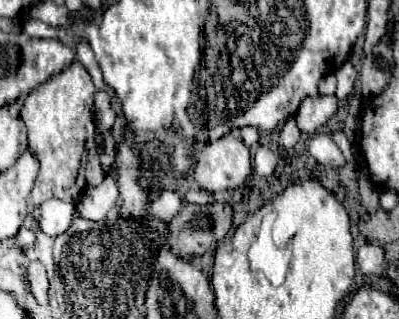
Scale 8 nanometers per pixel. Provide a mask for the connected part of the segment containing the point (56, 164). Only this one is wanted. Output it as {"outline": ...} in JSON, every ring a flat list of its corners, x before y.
{"outline":[[75,60,75,64,69,64,63,72,57,72,51,76,51,80,45,80,27,94,21,118,29,132,29,146,35,150,41,168,39,176,33,184,31,198,33,198,33,217,38,222,41,217,40,206,49,198,59,198,65,202,77,202,77,198,83,194,87,182,83,172,83,154,87,156,87,140,91,142,95,138,95,122,93,122,93,96,97,88,91,80,91,74,85,70,85,66]]}

